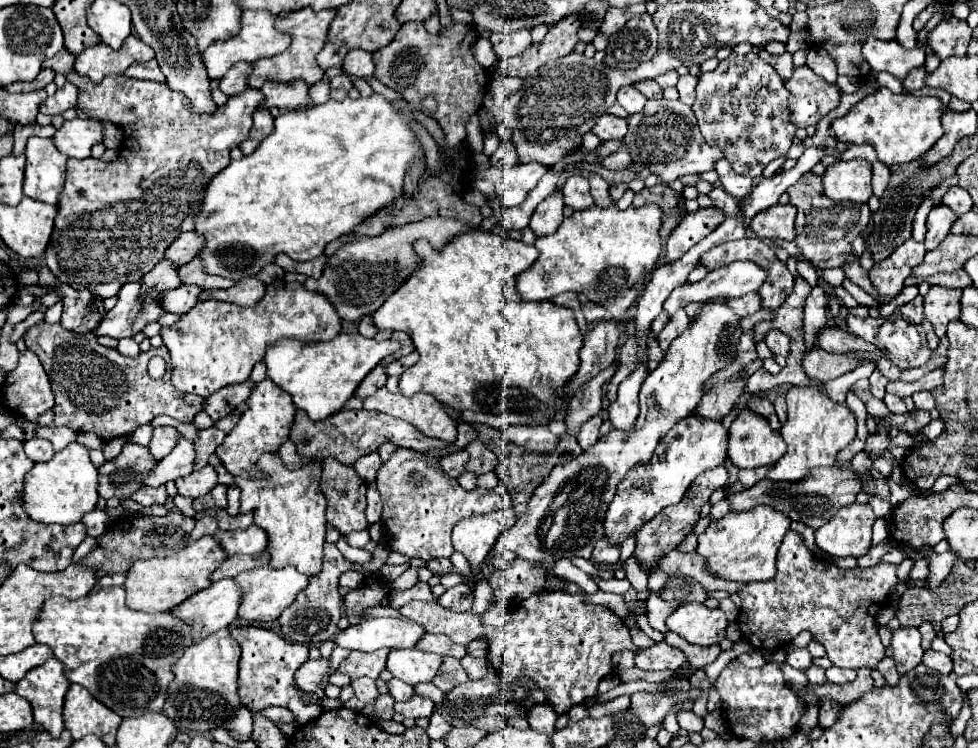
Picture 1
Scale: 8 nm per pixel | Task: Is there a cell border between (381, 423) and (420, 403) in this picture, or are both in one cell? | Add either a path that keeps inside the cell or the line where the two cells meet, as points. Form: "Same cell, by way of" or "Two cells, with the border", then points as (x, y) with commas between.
Two cells, with the border (364, 409), (382, 412), (383, 414), (393, 416), (393, 418), (406, 420), (427, 436), (438, 438), (443, 442), (454, 443)

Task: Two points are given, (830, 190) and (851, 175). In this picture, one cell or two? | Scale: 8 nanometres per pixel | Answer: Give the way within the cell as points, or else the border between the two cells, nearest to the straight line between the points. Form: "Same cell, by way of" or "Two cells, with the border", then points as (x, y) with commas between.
Same cell, by way of (840, 185)

